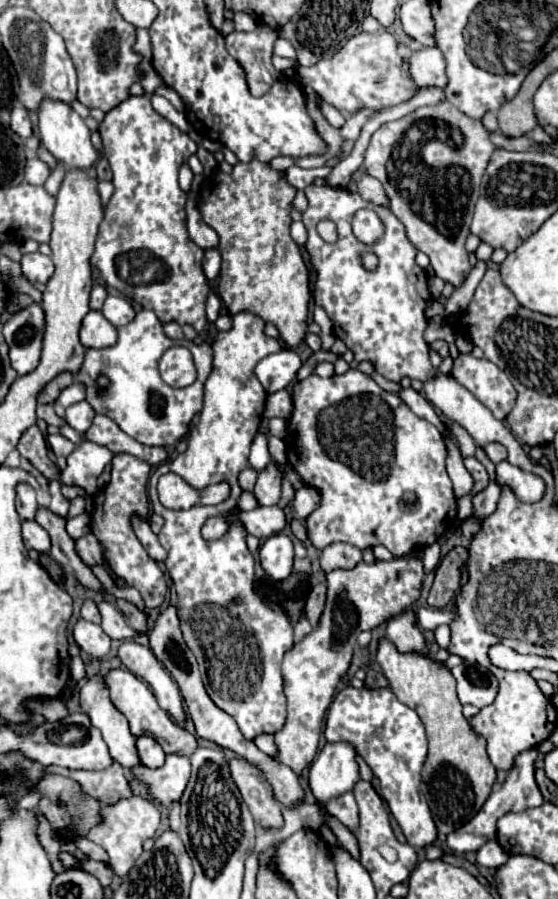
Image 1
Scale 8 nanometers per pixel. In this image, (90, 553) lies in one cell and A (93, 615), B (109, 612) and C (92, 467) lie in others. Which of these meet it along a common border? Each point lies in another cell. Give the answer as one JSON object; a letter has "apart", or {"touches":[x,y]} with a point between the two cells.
{"A":"apart","B":"apart","C":"apart"}

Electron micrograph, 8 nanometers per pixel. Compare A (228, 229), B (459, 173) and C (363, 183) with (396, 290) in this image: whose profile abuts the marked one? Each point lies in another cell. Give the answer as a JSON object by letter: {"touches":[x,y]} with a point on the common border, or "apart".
{"A":{"touches":[311,290]},"B":{"touches":[404,228]},"C":{"touches":[371,201]}}

